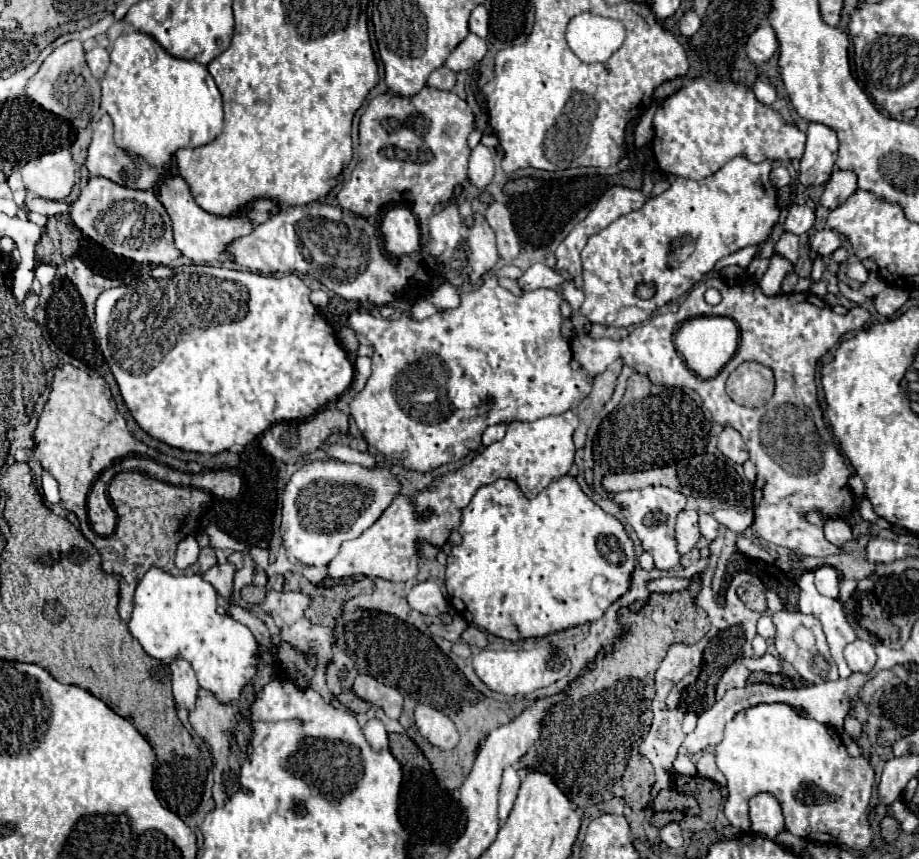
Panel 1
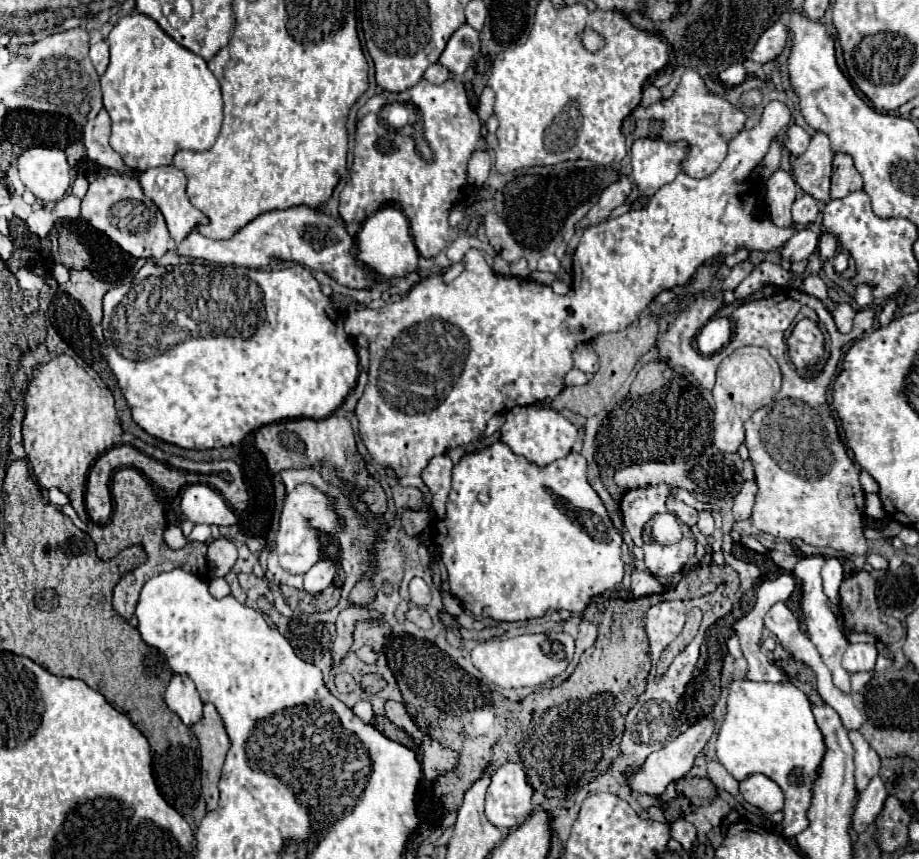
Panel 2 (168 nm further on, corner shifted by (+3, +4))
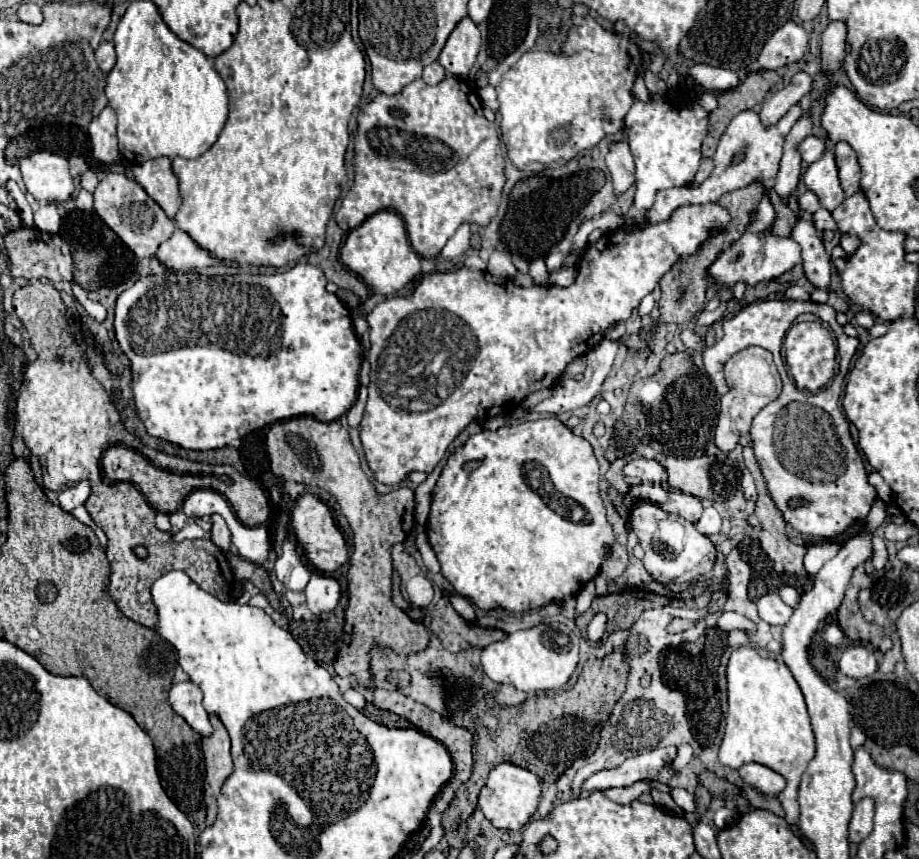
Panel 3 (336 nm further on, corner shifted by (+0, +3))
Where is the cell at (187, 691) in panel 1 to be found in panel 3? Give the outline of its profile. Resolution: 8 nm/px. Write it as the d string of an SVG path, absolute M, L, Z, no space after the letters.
M176 682L170 688L170 704L174 712L180 714L198 734L212 734L208 712L202 706L202 690L194 682Z

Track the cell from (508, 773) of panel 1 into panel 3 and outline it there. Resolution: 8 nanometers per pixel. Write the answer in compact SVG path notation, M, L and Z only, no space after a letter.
M502 762L490 772L488 782L478 796L478 808L484 812L484 816L496 828L514 830L514 832L524 828L524 824L536 812L538 802L540 802L540 780L538 780L538 776L532 774L530 770L514 766L510 762Z

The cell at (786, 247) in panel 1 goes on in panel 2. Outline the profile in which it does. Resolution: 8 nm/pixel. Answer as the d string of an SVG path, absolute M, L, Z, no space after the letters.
M775 171L767 181L767 215L777 227L791 227L791 205L797 195L797 185L789 171Z

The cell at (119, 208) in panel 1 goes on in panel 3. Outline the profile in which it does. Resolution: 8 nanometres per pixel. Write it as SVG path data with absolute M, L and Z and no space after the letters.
M106 174L104 180L100 180L96 192L94 192L94 212L112 228L122 242L138 256L138 258L152 258L160 244L166 242L172 232L176 230L176 224L164 214L164 210L144 192L144 188L136 182L126 178L124 174Z

